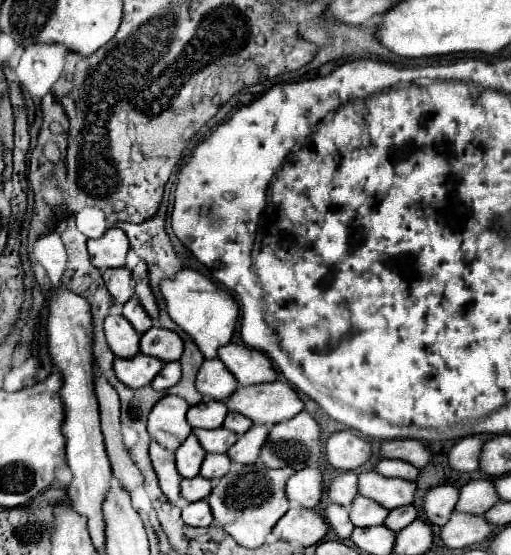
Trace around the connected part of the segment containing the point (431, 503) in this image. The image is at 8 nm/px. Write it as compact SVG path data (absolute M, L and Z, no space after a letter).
M440 485L432 487L424 495L424 511L432 525L444 525L448 521L448 515L454 513L458 489L452 485Z

